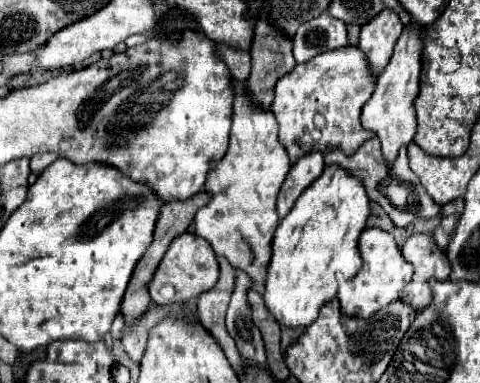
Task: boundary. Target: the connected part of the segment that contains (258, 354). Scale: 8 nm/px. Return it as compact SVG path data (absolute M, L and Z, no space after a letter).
M236 269L236 285L226 313L226 327L228 327L228 333L234 337L242 357L248 357L258 363L266 363L264 341L262 341L260 329L252 321L252 307L248 301L248 291L252 287L254 287L252 277L246 271Z

